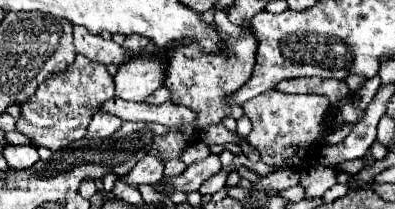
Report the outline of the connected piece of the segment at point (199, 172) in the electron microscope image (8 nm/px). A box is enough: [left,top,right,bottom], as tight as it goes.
[164,154,222,192]

